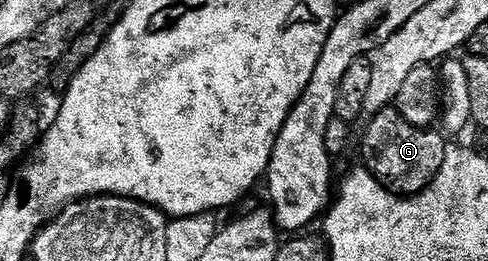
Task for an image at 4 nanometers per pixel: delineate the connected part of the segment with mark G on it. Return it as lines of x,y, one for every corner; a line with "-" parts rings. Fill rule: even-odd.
395,107
371,114
367,120
368,126
360,137
363,168
369,169
384,188
397,195
415,195
428,188
442,167
442,159
446,159
446,150
450,148
449,142
444,142
445,134
432,127
406,123

